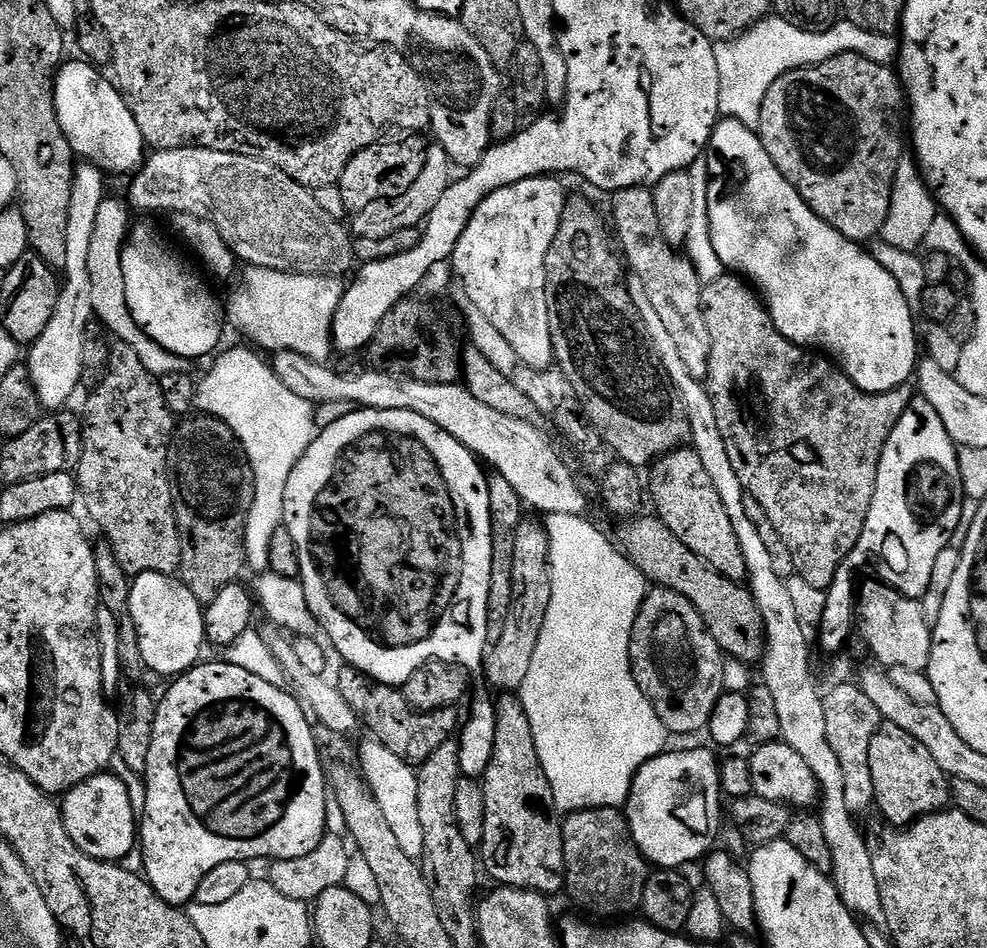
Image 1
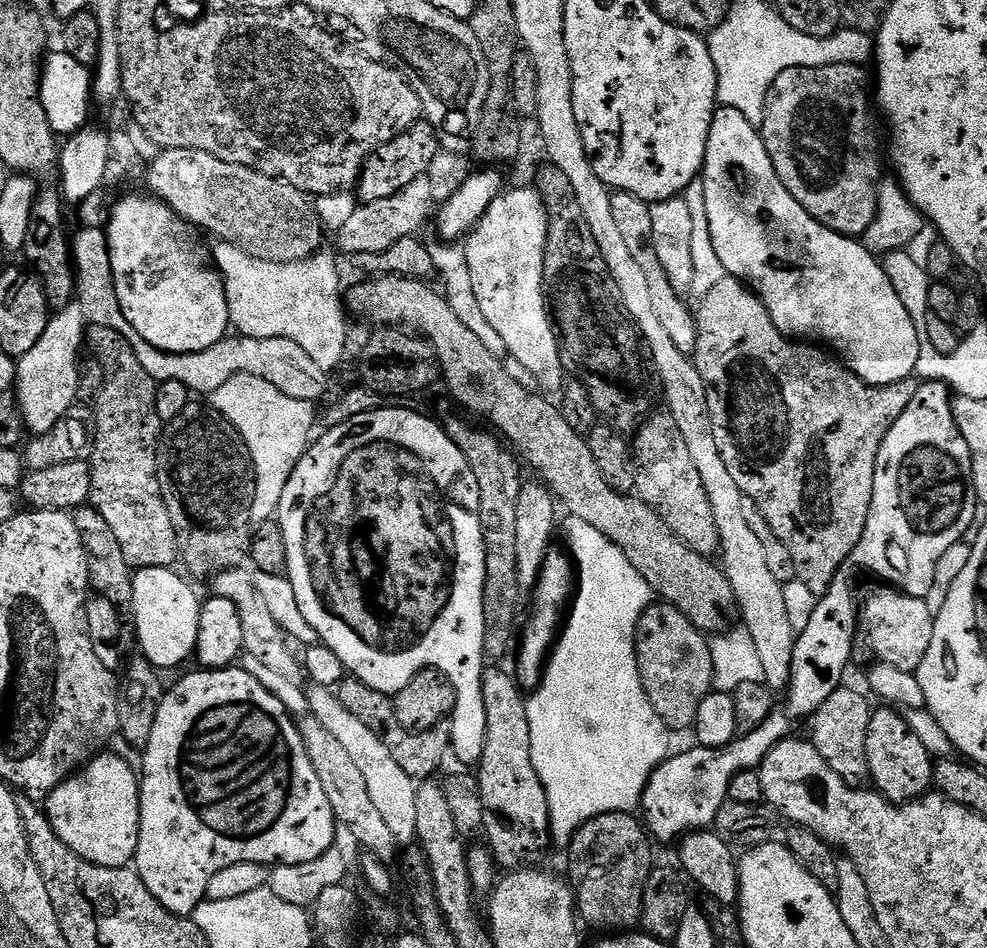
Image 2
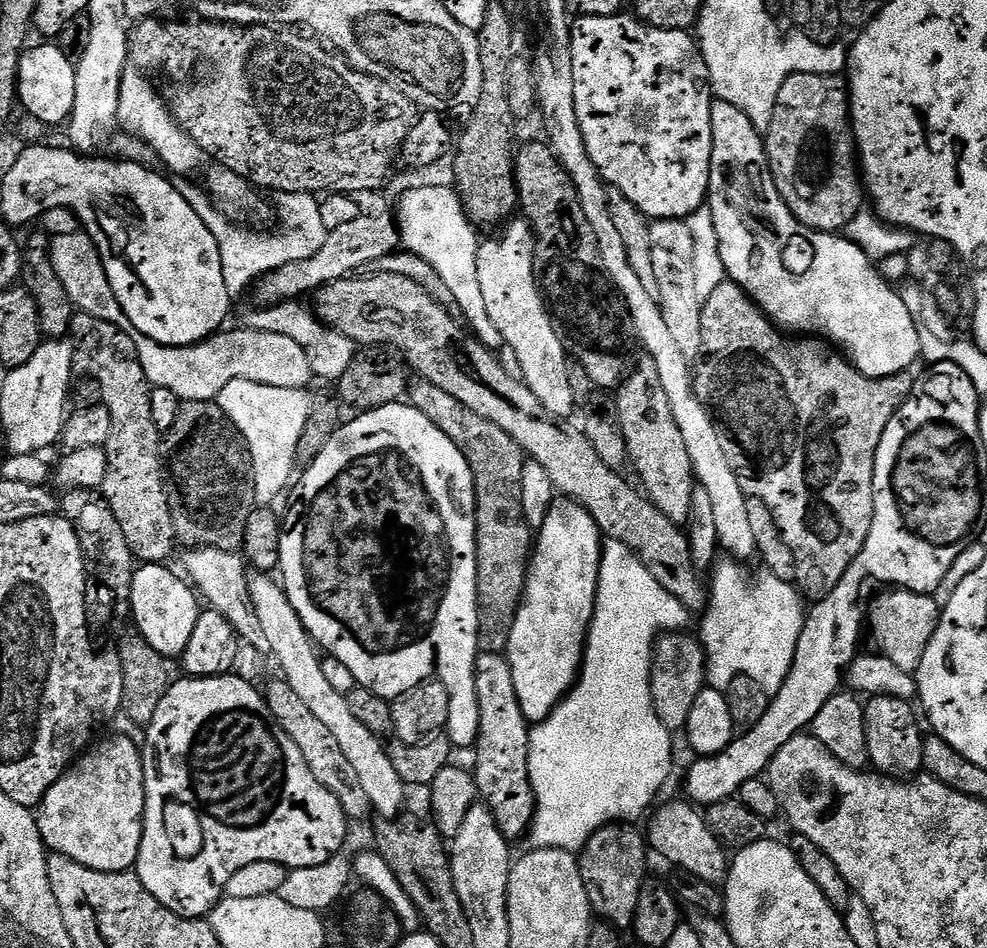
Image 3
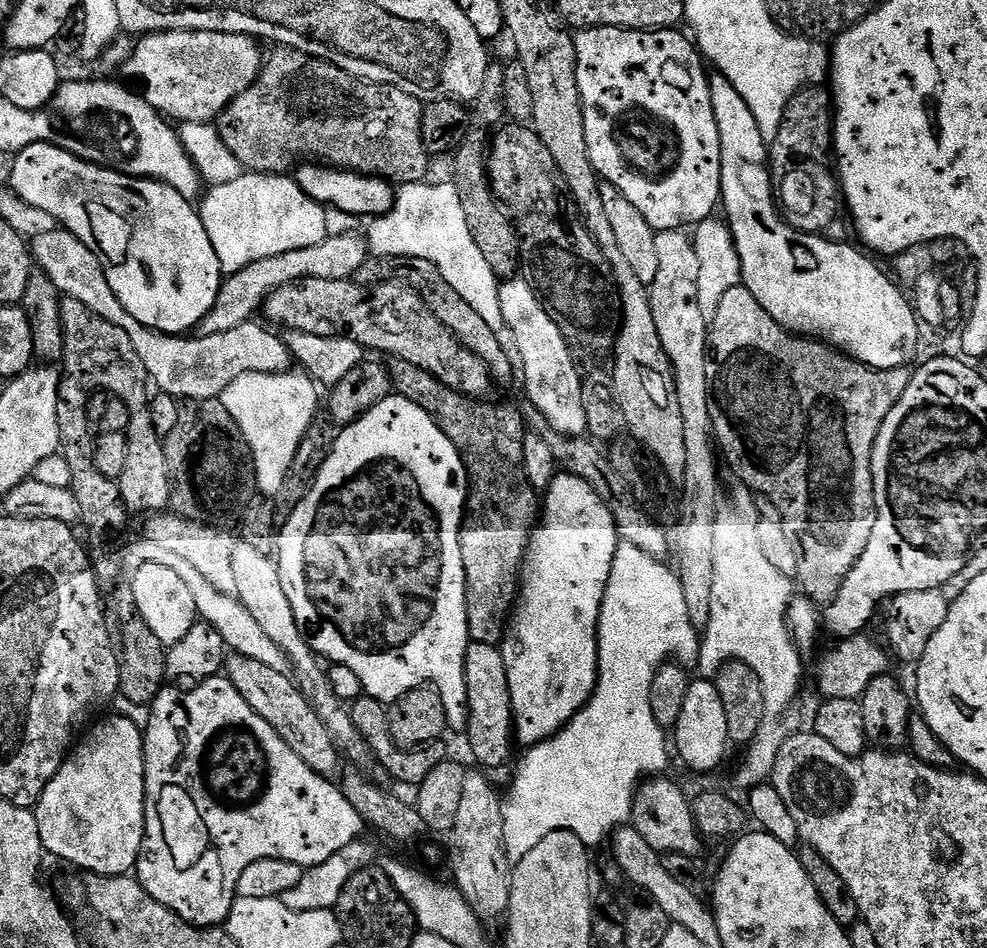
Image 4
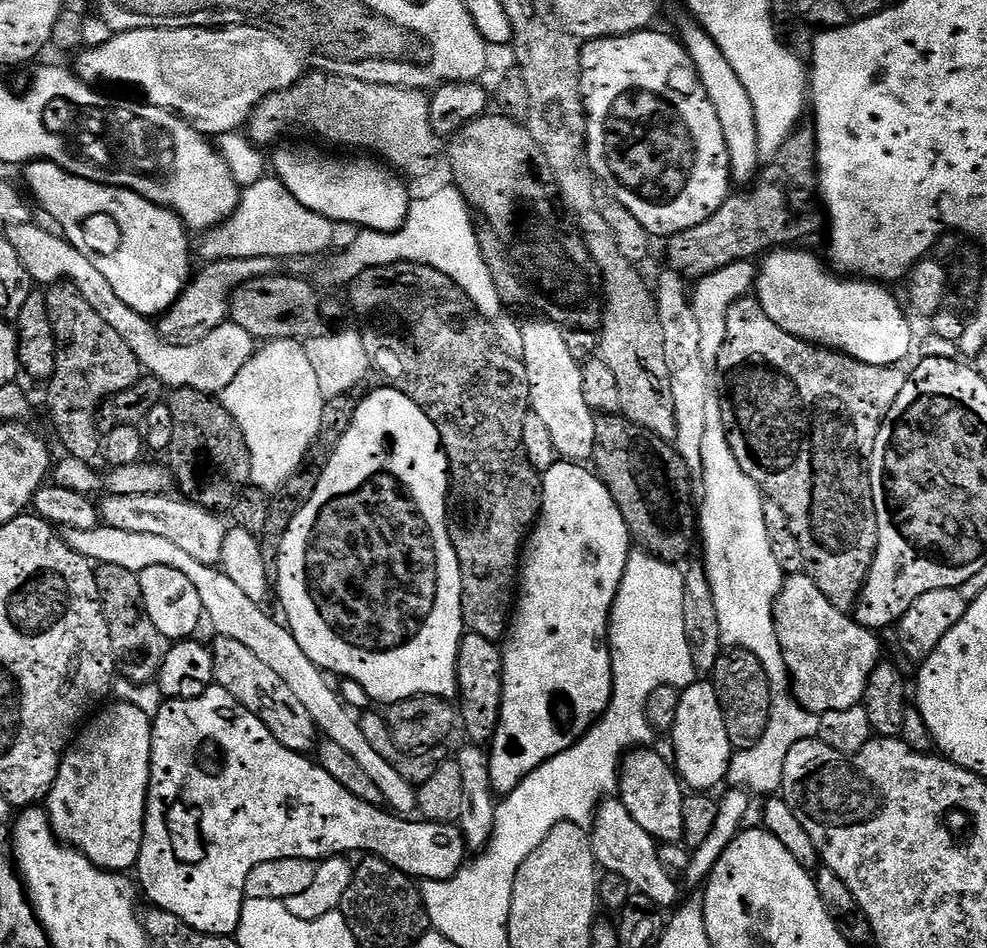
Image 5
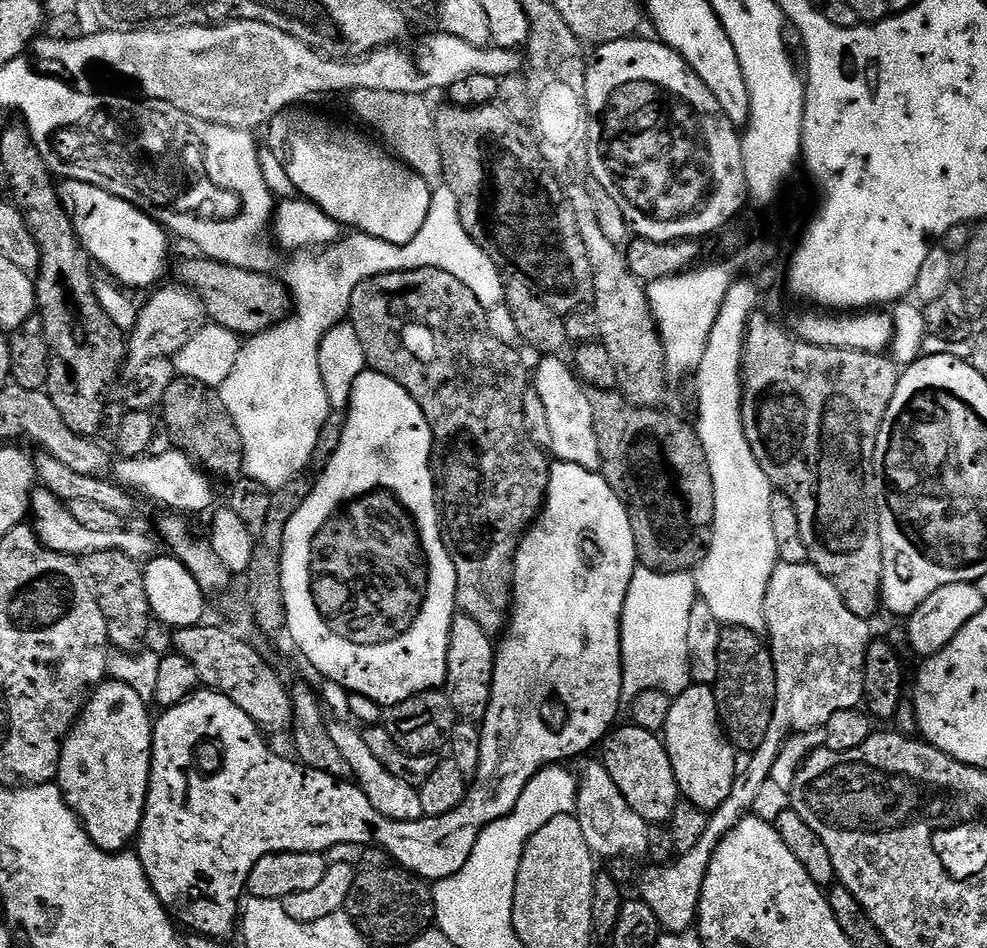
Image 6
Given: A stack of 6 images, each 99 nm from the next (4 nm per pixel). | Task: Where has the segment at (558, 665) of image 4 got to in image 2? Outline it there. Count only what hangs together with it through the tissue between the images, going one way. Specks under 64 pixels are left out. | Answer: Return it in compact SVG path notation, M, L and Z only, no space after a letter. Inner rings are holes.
M553 550L549 552L546 562L540 571L540 580L534 589L532 600L532 617L524 628L524 641L519 641L520 665L514 668L519 683L525 689L532 690L539 685L548 657L558 639L566 609L574 596L574 561L567 551ZM536 596L536 597L535 597ZM528 687L528 688L527 688Z

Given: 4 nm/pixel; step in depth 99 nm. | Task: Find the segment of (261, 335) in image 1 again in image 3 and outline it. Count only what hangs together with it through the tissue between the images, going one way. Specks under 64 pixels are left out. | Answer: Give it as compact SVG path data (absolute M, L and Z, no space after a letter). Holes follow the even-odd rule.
M185 187L183 194L218 242L218 250L222 254L222 278L226 278L226 290L234 298L240 298L247 288L249 291L267 272L276 271L290 262L305 260L322 250L329 234L322 222L321 201L311 192L282 192L275 197L274 208L285 228L281 236L251 236L247 227L237 226L224 215L203 187ZM287 302L276 304L272 307L264 306L260 312L252 312L246 320L247 327L266 330L270 334L286 334L293 342L298 342L302 350L306 350L306 358L310 358L313 377L324 380L339 381L342 374L346 374L346 366L357 354L358 346L350 338L338 334L332 328L328 328L315 314L311 307L303 308L303 303Z

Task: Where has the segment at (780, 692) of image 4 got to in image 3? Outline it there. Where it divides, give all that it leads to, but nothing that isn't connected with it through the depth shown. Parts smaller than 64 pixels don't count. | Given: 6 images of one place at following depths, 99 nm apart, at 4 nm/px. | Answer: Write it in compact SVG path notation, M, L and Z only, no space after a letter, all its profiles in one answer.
M717 563L711 573L713 576L712 584L710 580L708 607L702 613L704 621L700 624L700 632L698 631L698 639L704 645L706 657L707 687L727 690L735 674L754 678L754 682L758 682L762 690L774 694L782 690L782 682L786 682L786 674L790 674L790 666L794 662L794 650L798 646L806 615L805 601L793 585L774 578L772 572L761 571L757 580L751 580L743 563L728 563L732 564Z

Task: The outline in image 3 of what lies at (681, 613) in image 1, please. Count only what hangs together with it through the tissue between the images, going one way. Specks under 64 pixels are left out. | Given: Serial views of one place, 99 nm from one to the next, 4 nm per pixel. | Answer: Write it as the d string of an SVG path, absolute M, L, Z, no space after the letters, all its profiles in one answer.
M684 630L665 632L657 639L652 650L652 673L650 690L652 705L666 730L679 733L687 729L690 709L698 699L698 694L706 687L706 657L704 645L695 635L687 636Z

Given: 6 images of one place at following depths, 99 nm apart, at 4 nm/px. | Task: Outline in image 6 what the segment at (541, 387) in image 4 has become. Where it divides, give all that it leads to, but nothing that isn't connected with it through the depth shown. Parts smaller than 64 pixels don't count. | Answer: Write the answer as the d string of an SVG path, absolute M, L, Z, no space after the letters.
M545 355L534 368L534 391L542 398L546 419L550 422L550 452L559 462L570 462L591 472L600 472L600 451L594 432L593 411L590 408L586 388L575 371L560 361L559 355Z

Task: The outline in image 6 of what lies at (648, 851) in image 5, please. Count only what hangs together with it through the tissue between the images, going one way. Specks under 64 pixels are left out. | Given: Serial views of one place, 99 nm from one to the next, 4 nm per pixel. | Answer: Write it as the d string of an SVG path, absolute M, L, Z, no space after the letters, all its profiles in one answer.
M603 763L588 764L584 773L579 773L576 785L575 818L582 826L582 834L586 837L586 846L590 846L593 857L647 857L647 830L649 828L638 814L622 798L622 790L614 786L614 778L605 770Z

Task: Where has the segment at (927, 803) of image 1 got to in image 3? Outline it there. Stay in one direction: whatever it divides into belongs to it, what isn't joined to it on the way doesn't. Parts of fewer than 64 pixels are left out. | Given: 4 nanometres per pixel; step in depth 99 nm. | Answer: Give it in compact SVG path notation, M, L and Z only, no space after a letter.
M873 696L864 704L868 759L875 771L893 778L911 778L923 769L924 736L916 725L917 709L907 700L893 696Z

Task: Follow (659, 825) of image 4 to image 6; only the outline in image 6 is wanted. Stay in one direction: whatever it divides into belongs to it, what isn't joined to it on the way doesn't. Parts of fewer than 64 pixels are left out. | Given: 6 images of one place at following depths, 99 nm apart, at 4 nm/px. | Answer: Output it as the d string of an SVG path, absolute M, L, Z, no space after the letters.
M631 722L625 724L625 728L617 727L603 741L603 766L610 778L614 778L614 786L622 790L622 798L630 802L638 818L642 818L648 825L667 825L674 814L674 806L682 799L668 749L657 733L642 730Z

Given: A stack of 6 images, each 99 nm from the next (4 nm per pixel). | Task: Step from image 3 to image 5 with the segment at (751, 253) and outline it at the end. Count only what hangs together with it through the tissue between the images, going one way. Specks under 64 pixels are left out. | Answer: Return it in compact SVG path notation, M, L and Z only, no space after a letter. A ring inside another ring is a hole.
M689 22L684 28L682 43L694 62L696 72L700 76L710 102L714 102L714 110L718 110L718 120L722 122L726 146L730 150L732 179L737 185L748 183L751 185L757 179L756 167L762 159L760 139L754 118L754 102L750 102L750 94L746 94L746 86L742 86L738 74L734 72L734 66L730 66L730 62L726 60L726 54L717 46L714 38L705 28L695 22ZM772 250L763 257L765 260L760 276L758 272L754 280L754 296L762 310L766 310L770 322L799 340L818 344L821 348L839 350L870 366L890 366L907 361L908 351L912 352L914 348L914 338L912 340L912 328L904 317L905 309L900 308L896 296L888 293L883 283L868 278L839 280L834 273L824 269L823 262L814 253L800 251L804 250Z

